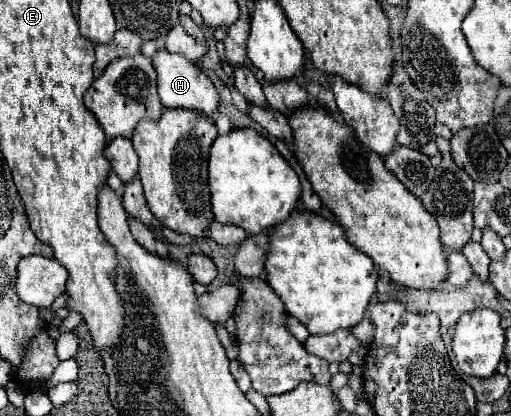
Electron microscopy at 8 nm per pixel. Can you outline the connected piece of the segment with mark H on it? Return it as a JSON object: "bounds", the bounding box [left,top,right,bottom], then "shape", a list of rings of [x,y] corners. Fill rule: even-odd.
{"bounds":[151,49,219,117],"shape":[[[157,49],[157,53],[151,57],[153,67],[157,71],[157,91],[161,97],[161,103],[169,109],[183,107],[183,109],[195,109],[203,111],[207,117],[213,117],[217,107],[219,107],[219,95],[217,89],[213,87],[211,79],[201,71],[195,63],[187,61],[183,55],[169,53],[167,49]]]}

